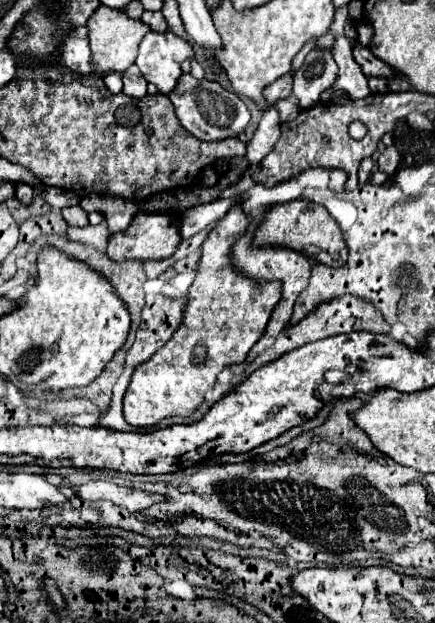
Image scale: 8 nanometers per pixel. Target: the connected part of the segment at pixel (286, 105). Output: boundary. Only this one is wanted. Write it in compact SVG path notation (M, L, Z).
M278 100L278 102L274 104L274 108L278 110L278 114L280 114L280 120L282 120L282 122L294 120L294 118L296 118L296 114L300 114L300 108L298 108L292 100Z

